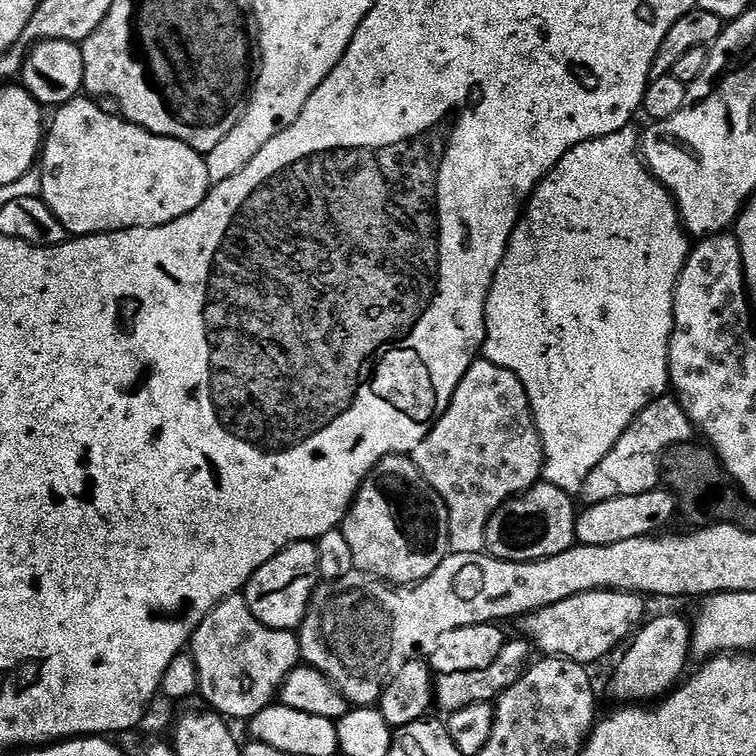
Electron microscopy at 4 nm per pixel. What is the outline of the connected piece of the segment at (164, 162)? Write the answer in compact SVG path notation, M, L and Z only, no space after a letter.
M77 98L59 105L55 109L56 117L53 120L51 117L50 127L47 129L42 145L42 155L38 160L38 171L42 178L40 196L46 202L46 206L50 206L50 210L54 210L58 222L62 222L62 226L68 233L79 238L82 236L99 236L102 232L121 232L124 228L157 228L190 214L208 197L210 191L208 171L206 170L204 156L201 153L194 151L190 146L186 146L186 142L178 142L174 138L159 136L146 131L142 126L131 124L119 114L111 116L106 109L99 108L96 104L99 103L92 98Z

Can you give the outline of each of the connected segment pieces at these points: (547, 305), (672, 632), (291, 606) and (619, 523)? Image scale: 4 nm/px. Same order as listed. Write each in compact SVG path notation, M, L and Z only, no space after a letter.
M629 126L614 134L600 136L597 140L587 140L571 148L561 158L558 166L533 190L532 197L524 205L520 221L514 226L506 254L494 274L486 298L483 359L510 370L516 375L518 382L522 382L544 447L543 479L569 494L579 493L590 470L594 470L594 466L598 466L598 462L602 462L602 458L606 458L606 454L614 450L618 438L622 438L624 431L636 421L636 416L642 409L665 395L670 388L668 351L674 330L674 294L678 278L688 261L690 237L680 222L676 201L648 171L640 154L642 136L634 129L635 127Z
M664 614L652 617L635 633L633 640L627 645L628 650L621 658L610 684L610 690L620 702L654 702L666 696L685 675L685 668L691 657L692 629L691 623L676 614Z
M300 540L296 544L286 546L274 558L270 558L265 566L259 567L251 576L242 595L250 606L251 613L263 625L280 631L295 631L305 618L308 604L320 579L315 543L310 540Z
M668 490L630 494L630 498L610 498L610 502L587 505L577 515L576 544L614 546L614 542L630 542L630 538L655 536L663 533L675 516L678 516L678 501Z

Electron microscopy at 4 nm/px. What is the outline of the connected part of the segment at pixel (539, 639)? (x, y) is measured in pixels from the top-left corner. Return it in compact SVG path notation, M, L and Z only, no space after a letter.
M631 592L578 594L574 598L566 598L566 602L554 602L554 606L528 613L522 620L523 635L539 651L541 648L545 657L592 666L595 660L610 655L620 643L623 645L645 623L644 600L643 595Z

